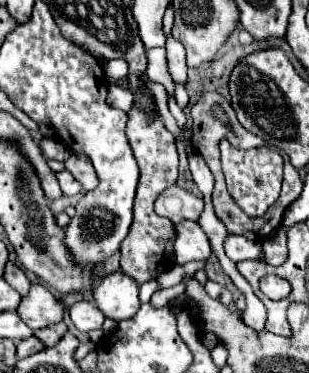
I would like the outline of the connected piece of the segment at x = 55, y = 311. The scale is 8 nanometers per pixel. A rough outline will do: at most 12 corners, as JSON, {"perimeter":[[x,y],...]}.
{"perimeter":[[33,282],[17,312],[31,330],[61,322],[65,308]]}

